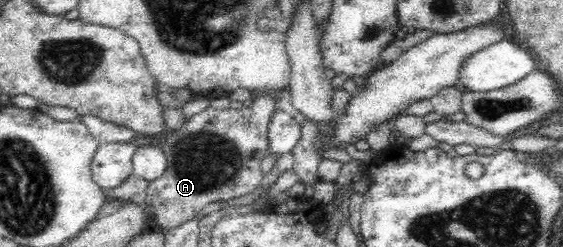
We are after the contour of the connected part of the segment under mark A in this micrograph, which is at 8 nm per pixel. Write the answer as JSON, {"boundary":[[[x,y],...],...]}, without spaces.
{"boundary":[[[260,95],[240,110],[218,110],[208,107],[188,118],[182,128],[168,133],[166,142],[158,142],[167,158],[166,170],[156,180],[148,182],[146,190],[139,197],[142,204],[146,205],[148,213],[154,218],[154,222],[163,230],[170,230],[187,220],[199,217],[202,208],[210,202],[240,198],[262,186],[265,175],[260,169],[260,164],[266,155],[266,146],[268,146],[266,130],[274,108],[274,99],[270,95]]]}

